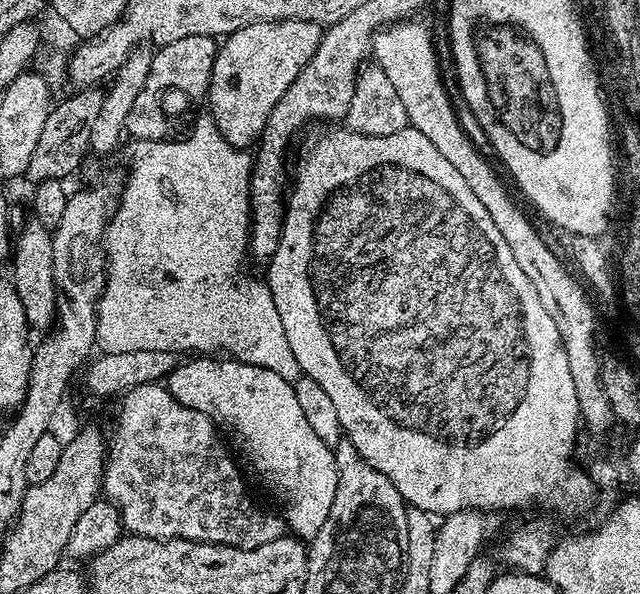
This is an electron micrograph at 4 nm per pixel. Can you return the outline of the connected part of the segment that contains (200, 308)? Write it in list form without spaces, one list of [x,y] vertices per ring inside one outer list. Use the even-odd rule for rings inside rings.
[[[203,113],[195,119],[195,128],[184,139],[168,141],[152,141],[140,139],[132,142],[131,172],[127,175],[127,184],[121,187],[121,194],[117,199],[117,206],[110,223],[107,224],[105,236],[105,250],[109,256],[107,265],[107,284],[103,295],[97,304],[97,333],[95,338],[98,346],[104,352],[128,353],[133,350],[191,351],[187,353],[226,353],[248,363],[265,369],[273,369],[277,377],[285,377],[292,381],[300,378],[301,372],[297,365],[297,357],[293,357],[293,349],[285,337],[285,325],[281,325],[281,313],[277,313],[277,305],[273,305],[273,293],[262,278],[246,279],[243,276],[243,258],[249,255],[249,232],[251,230],[251,165],[253,155],[250,150],[234,147],[221,137],[221,129],[213,121],[210,113]]]

